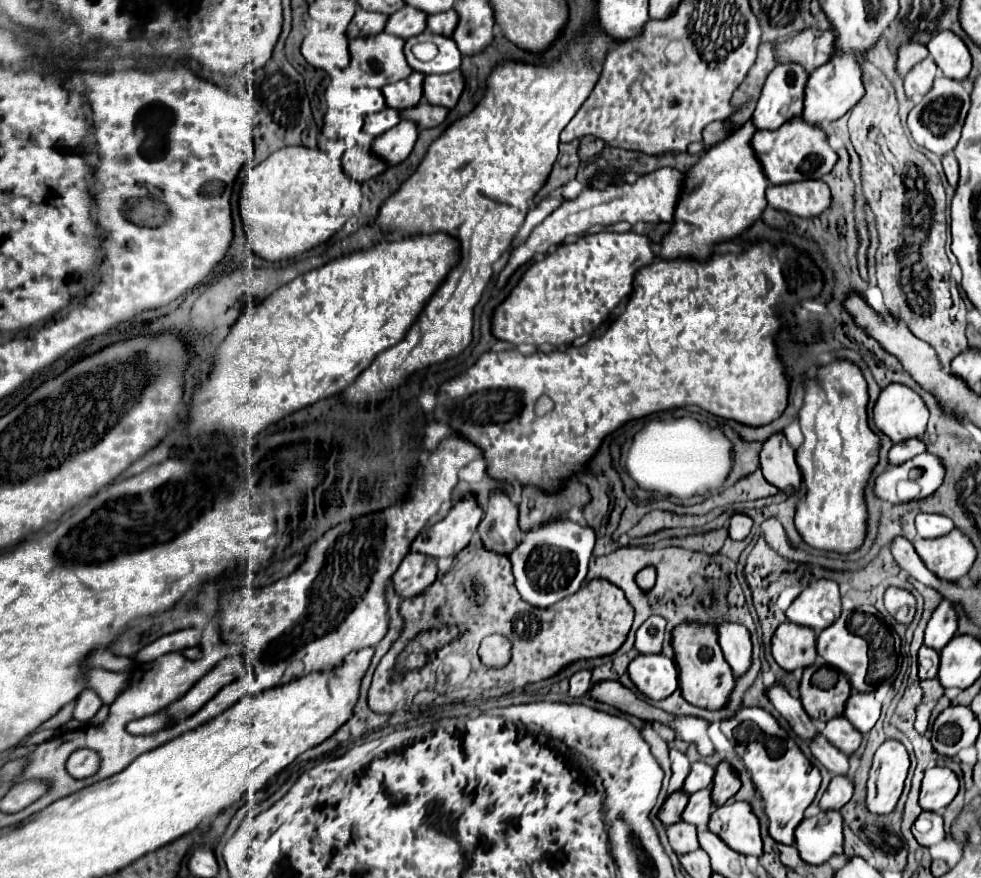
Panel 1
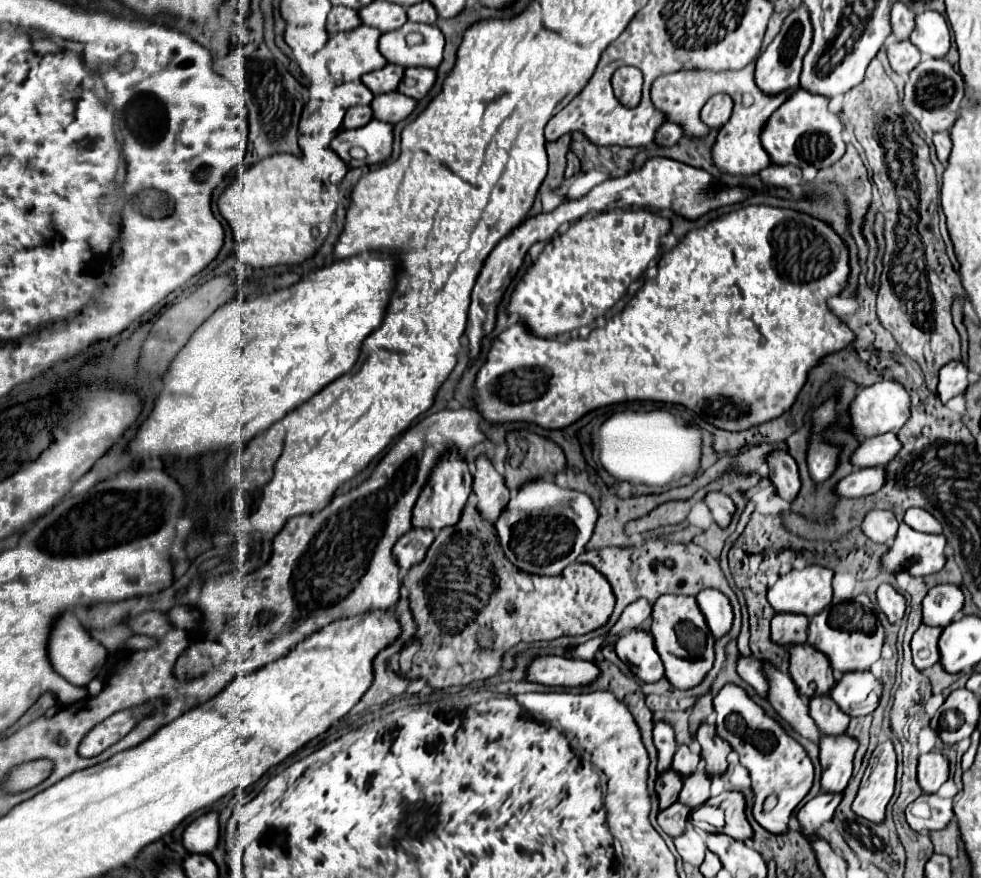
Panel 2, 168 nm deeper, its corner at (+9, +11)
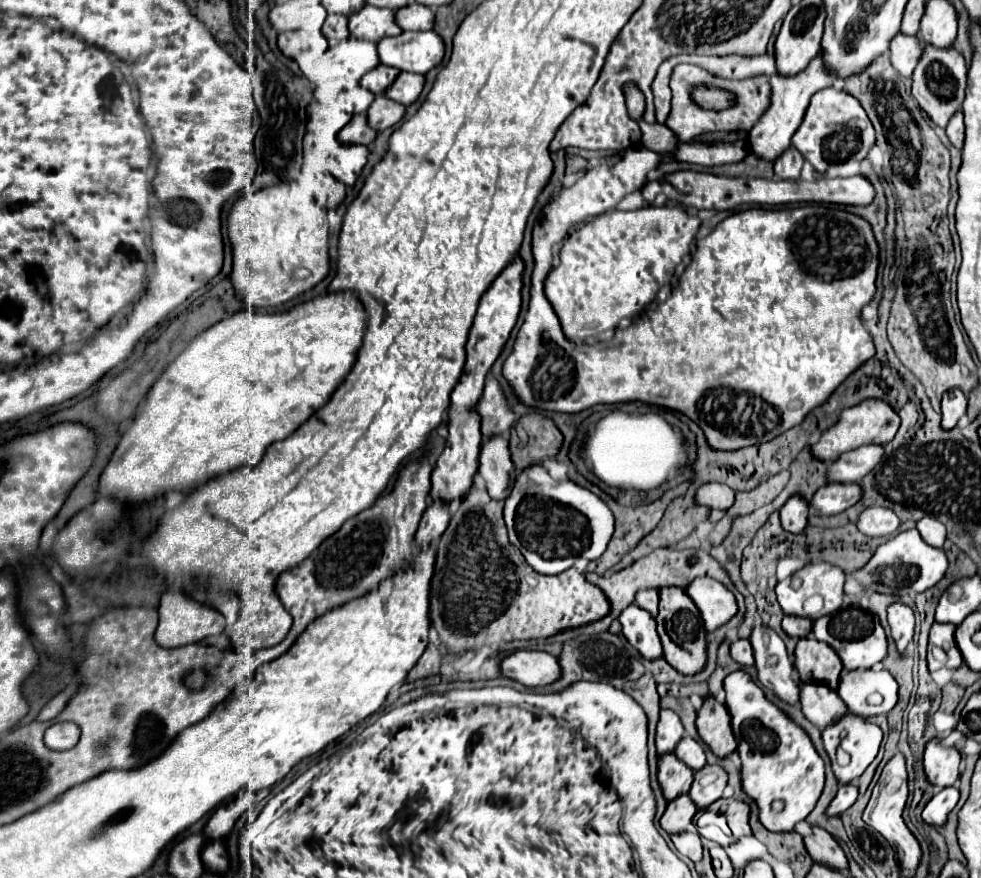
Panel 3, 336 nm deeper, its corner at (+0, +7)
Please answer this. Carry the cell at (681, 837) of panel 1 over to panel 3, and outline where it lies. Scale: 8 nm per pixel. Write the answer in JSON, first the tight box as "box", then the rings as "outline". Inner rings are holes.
{"box":[661,795,697,835],"outline":[[[689,795],[677,797],[677,801],[671,801],[667,805],[665,815],[661,817],[661,827],[673,835],[673,833],[683,833],[689,829],[693,823],[693,817],[697,813],[697,805],[689,799]]]}

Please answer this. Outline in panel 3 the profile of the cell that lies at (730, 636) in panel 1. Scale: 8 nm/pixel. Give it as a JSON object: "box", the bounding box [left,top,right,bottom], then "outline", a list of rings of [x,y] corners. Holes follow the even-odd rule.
{"box":[687,577,737,633],"outline":[[[699,577],[687,587],[687,595],[701,611],[705,629],[711,633],[737,615],[735,595],[719,581],[711,577]]]}

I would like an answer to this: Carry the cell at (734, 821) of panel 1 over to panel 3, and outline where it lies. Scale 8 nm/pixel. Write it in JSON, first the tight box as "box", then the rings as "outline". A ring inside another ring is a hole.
{"box":[711,799,751,841],"outline":[[[717,799],[711,809],[727,815],[727,823],[733,831],[735,841],[743,835],[751,835],[751,827],[749,827],[749,807],[743,801],[737,799]]]}

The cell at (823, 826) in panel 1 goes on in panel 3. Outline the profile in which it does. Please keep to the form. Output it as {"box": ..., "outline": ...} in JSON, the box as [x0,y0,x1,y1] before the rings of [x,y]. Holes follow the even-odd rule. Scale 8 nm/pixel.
{"box":[825,785,857,817],"outline":[[[843,785],[843,787],[837,791],[835,799],[829,803],[825,815],[829,815],[829,817],[839,817],[841,813],[845,813],[845,811],[855,803],[855,799],[857,799],[857,787],[855,787],[855,785]]]}

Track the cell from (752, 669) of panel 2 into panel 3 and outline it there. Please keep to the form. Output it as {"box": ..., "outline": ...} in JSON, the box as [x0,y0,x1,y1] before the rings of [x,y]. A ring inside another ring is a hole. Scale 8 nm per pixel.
{"box":[731,639,755,667],"outline":[[[739,639],[731,645],[731,657],[745,667],[755,667],[755,659],[753,659],[753,649],[751,643],[747,639]]]}

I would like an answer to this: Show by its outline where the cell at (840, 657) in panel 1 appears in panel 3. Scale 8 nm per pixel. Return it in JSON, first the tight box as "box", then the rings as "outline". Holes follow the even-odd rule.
{"box":[813,613,887,671],"outline":[[[867,613],[863,617],[841,617],[841,621],[839,619],[835,621],[835,625],[831,621],[831,615],[821,617],[813,623],[813,635],[815,635],[815,639],[819,639],[835,649],[835,653],[841,657],[843,667],[847,671],[871,669],[875,663],[879,663],[887,657],[887,635],[879,623],[879,617],[871,615],[871,613]]]}

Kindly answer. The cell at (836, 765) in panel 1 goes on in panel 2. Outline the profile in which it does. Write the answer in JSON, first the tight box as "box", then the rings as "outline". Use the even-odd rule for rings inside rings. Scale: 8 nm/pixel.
{"box":[764,661,818,739],"outline":[[[764,661],[764,673],[770,681],[770,705],[776,709],[776,713],[786,719],[800,735],[808,739],[818,739],[818,727],[814,725],[812,717],[808,715],[808,705],[806,699],[798,693],[794,681],[790,679],[788,673],[782,673],[776,669],[770,661]]]}

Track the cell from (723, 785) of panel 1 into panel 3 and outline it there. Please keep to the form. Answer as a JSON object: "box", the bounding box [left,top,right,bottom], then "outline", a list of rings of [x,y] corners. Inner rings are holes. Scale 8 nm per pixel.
{"box":[697,697,737,759],"outline":[[[707,697],[703,701],[703,707],[697,711],[697,731],[705,745],[719,759],[725,759],[737,749],[737,741],[731,731],[729,711],[723,703],[717,703],[713,697]]]}

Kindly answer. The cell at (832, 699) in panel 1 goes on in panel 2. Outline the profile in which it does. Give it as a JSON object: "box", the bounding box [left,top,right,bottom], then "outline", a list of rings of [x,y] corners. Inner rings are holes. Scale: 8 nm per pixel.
{"box":[790,643,834,697],"outline":[[[808,643],[790,645],[790,677],[806,697],[824,695],[834,687],[834,675],[828,657]]]}

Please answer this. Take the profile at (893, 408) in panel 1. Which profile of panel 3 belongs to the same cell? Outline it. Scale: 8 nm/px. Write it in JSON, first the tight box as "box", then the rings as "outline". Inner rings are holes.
{"box":[811,399,901,463],"outline":[[[863,399],[859,405],[849,407],[841,413],[839,423],[833,425],[829,431],[825,431],[815,445],[811,445],[811,453],[815,453],[815,457],[819,457],[821,461],[831,463],[831,461],[839,459],[839,455],[853,451],[861,445],[871,445],[871,443],[885,445],[885,443],[889,443],[891,439],[885,439],[885,437],[895,437],[899,425],[901,425],[901,419],[899,419],[897,411],[887,401],[883,401],[883,399]]]}

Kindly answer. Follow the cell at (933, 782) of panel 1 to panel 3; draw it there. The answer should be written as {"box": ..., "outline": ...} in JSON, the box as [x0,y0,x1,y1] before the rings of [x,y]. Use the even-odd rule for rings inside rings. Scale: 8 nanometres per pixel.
{"box":[925,739,961,789],"outline":[[[937,739],[929,741],[925,747],[925,775],[937,789],[951,787],[959,779],[961,755],[955,747],[943,747]]]}

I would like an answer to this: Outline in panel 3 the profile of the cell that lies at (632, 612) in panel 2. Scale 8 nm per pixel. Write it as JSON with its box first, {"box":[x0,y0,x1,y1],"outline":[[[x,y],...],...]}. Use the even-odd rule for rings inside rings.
{"box":[635,589,659,619],"outline":[[[647,589],[647,591],[637,595],[635,603],[639,605],[639,609],[645,609],[655,619],[657,617],[657,605],[659,605],[659,591],[657,589]]]}

